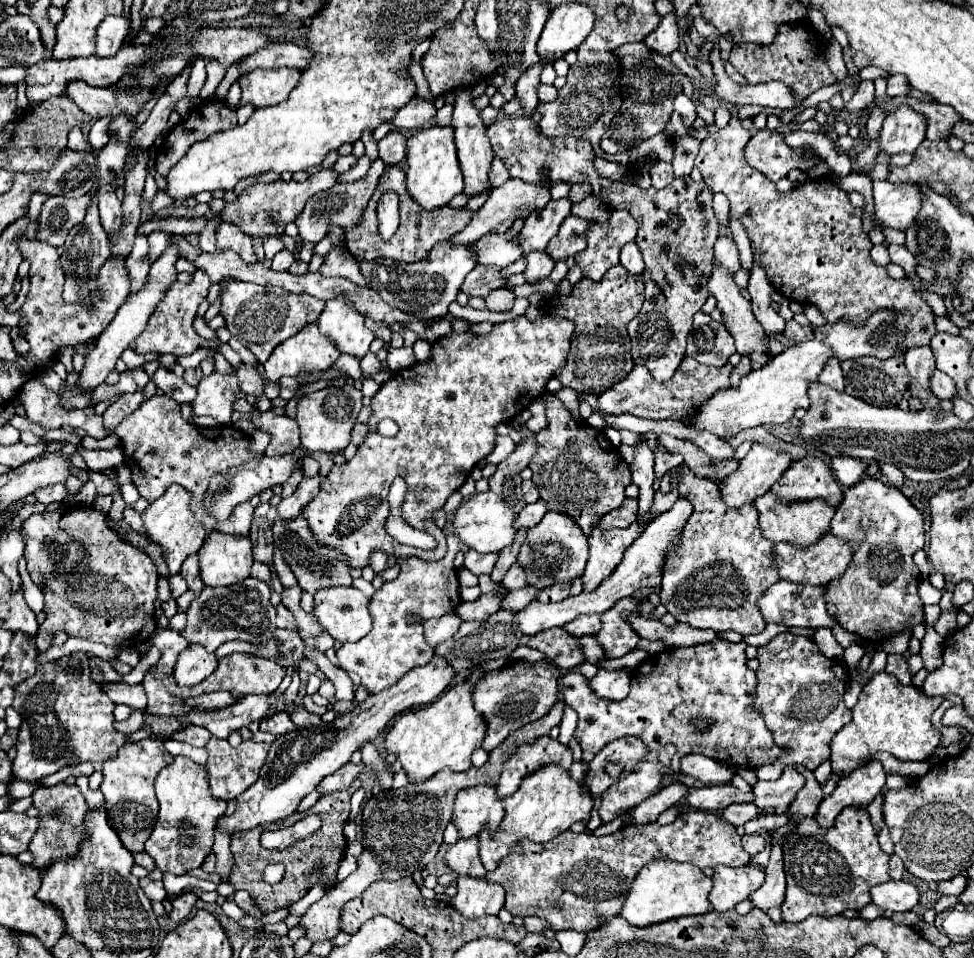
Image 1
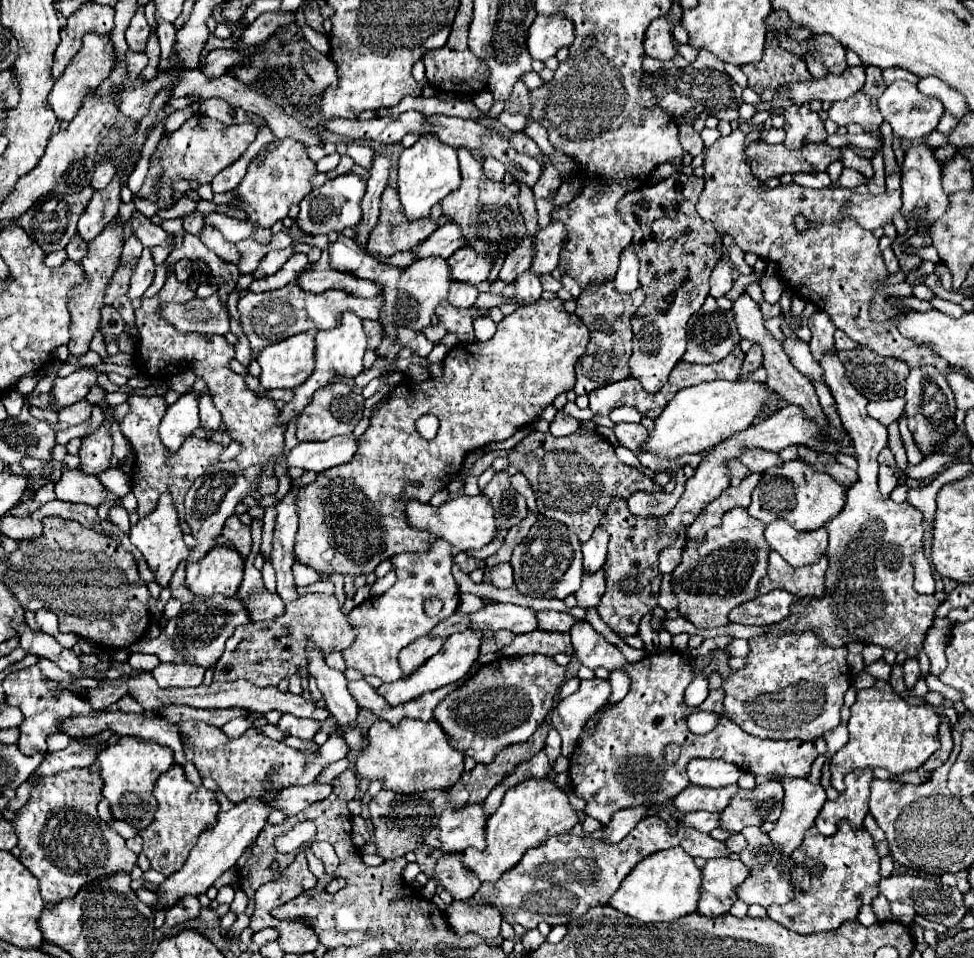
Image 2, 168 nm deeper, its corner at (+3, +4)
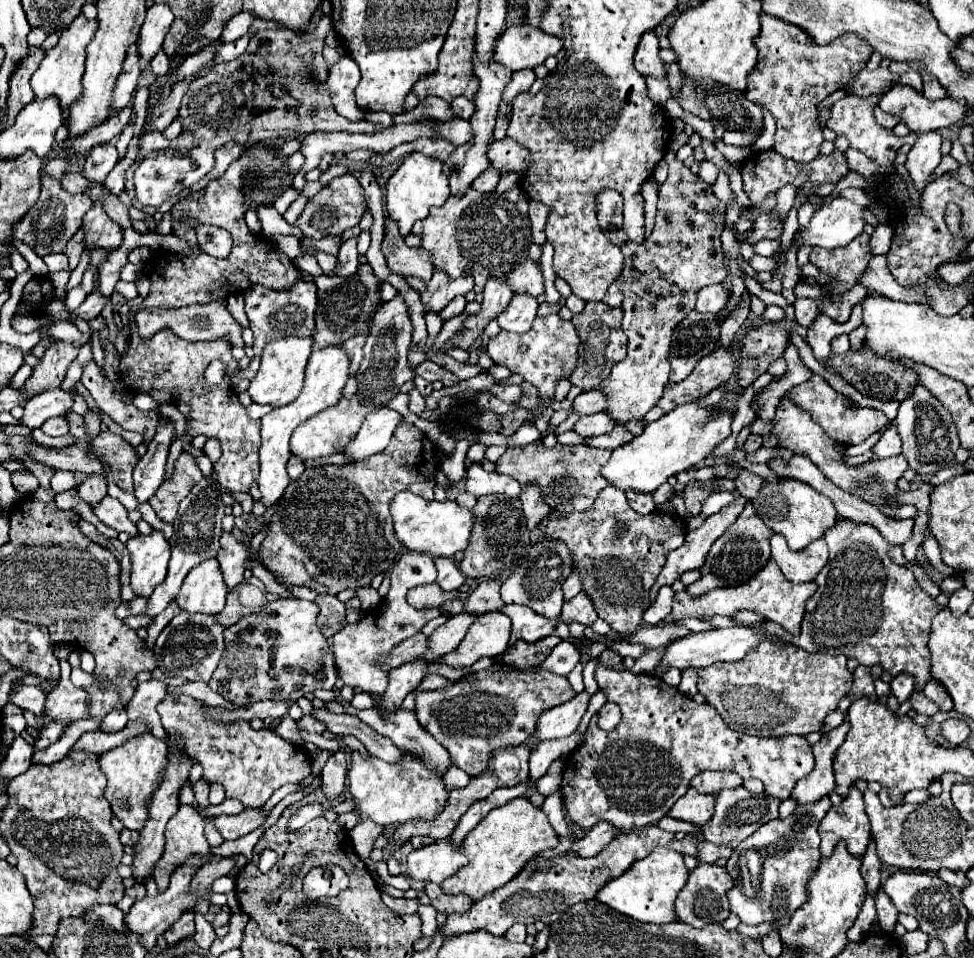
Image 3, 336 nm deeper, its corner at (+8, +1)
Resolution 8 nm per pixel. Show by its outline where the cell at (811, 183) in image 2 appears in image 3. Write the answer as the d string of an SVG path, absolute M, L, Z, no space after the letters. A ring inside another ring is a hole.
M784 185L776 191L777 203L774 207L778 217L784 220L794 203L794 195L796 195L796 187L794 185Z

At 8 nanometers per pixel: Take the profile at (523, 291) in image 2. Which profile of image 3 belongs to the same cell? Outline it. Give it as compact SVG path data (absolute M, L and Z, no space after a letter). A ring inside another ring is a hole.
M516 293L508 307L498 315L498 325L506 331L524 333L532 327L536 311L538 311L536 297L528 293Z

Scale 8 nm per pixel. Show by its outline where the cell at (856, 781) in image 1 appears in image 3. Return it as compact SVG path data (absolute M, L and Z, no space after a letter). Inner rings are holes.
M852 785L848 797L840 805L834 805L824 819L820 821L818 833L822 837L820 851L822 857L828 857L836 843L844 839L848 843L848 851L856 857L862 857L870 843L870 823L864 811L862 793Z

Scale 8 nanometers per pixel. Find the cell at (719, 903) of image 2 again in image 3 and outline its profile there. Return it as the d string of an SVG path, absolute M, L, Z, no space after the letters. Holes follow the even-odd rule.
M700 863L694 871L690 871L688 883L684 885L684 889L678 893L676 899L676 915L680 921L692 925L692 927L704 927L710 923L722 923L728 915L730 915L730 903L726 899L726 891L732 889L734 881L728 875L726 867L718 867L718 865L708 865L708 863Z

